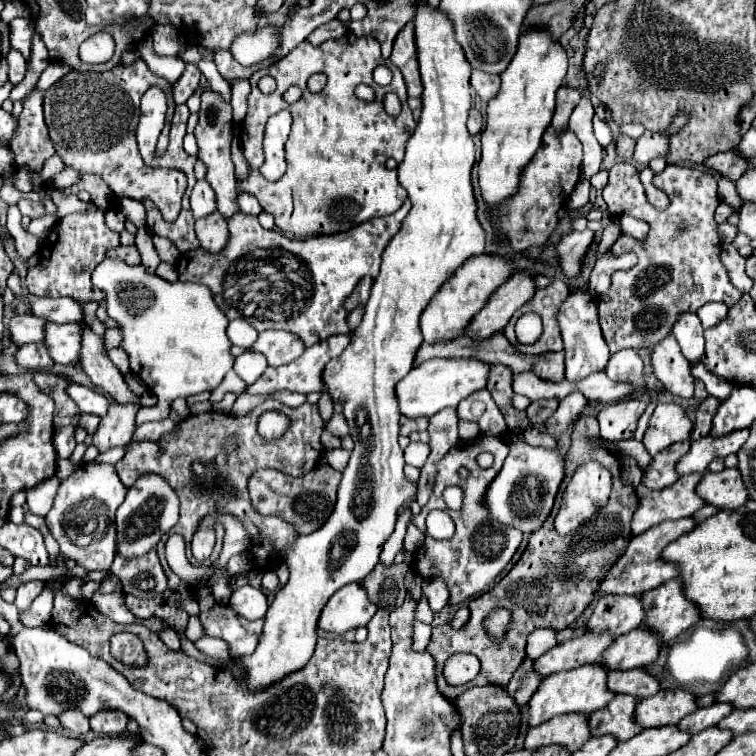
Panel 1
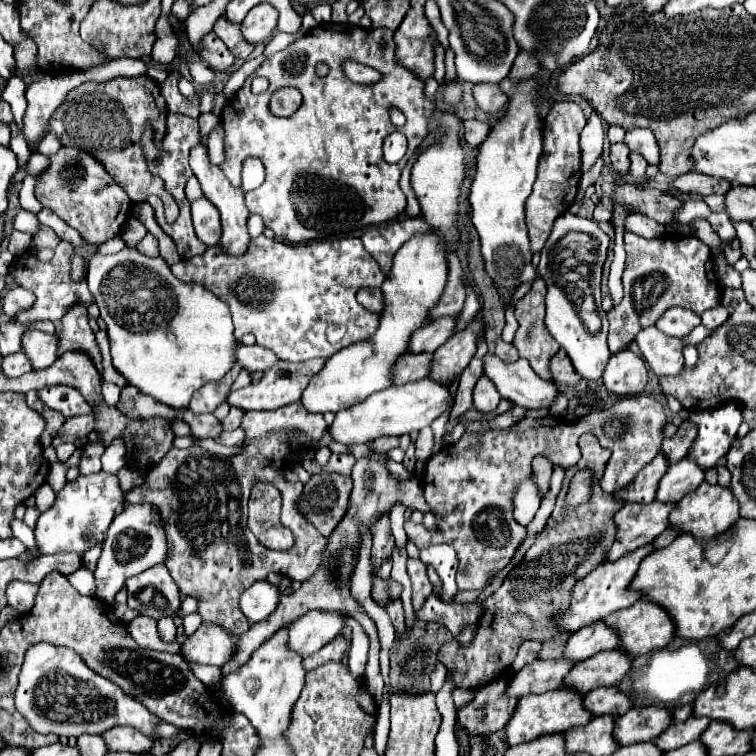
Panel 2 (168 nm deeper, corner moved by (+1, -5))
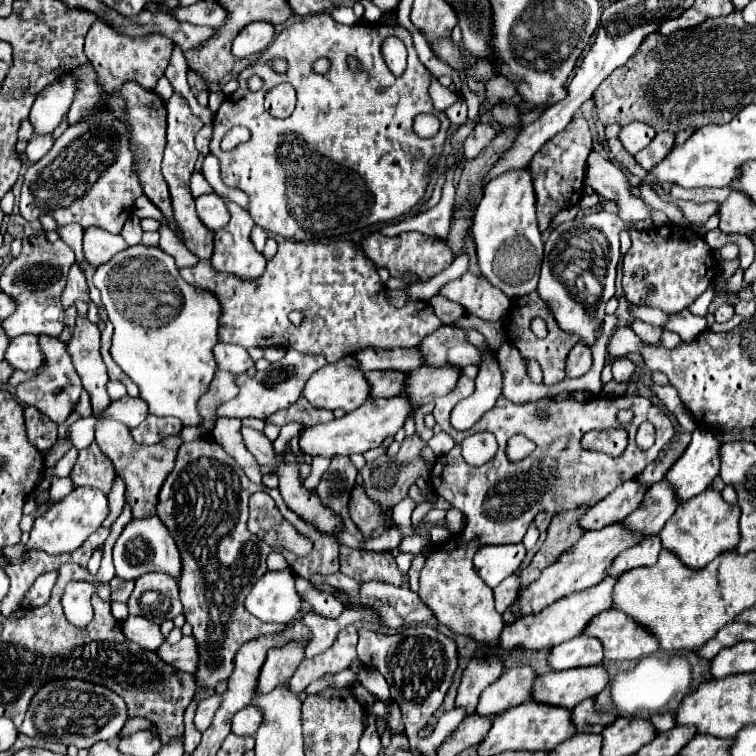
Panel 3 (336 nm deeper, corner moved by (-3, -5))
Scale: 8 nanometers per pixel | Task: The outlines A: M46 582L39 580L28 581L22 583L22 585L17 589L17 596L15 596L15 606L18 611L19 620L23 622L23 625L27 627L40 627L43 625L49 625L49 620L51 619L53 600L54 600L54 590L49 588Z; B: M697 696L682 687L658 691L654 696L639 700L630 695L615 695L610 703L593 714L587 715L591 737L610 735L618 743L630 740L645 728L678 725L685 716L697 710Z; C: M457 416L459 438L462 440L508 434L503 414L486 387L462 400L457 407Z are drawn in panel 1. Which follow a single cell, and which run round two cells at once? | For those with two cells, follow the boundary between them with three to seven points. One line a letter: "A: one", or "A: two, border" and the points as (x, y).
A: two, border (45, 584), (31, 603), (19, 610)
B: two, border (638, 701), (635, 705), (633, 716), (635, 722), (642, 729)
C: two, border (459, 421), (462, 419), (474, 421), (478, 425), (482, 436)

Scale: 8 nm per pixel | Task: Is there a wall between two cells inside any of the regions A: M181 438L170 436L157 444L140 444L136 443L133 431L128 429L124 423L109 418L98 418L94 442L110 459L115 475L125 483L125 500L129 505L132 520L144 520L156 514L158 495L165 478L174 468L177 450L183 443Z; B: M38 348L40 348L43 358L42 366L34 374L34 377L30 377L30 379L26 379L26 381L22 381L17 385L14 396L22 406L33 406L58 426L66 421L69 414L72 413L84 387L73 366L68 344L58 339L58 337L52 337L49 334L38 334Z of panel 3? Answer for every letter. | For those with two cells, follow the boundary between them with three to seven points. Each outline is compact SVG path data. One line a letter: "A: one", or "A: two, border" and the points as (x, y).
A: one
B: one

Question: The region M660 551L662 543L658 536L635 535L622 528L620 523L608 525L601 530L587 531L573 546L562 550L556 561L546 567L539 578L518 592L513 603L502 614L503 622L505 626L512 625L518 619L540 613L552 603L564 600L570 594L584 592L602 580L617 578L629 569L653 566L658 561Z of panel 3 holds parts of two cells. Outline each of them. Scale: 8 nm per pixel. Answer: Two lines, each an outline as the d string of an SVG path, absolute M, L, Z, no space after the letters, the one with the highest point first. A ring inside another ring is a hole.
M620 523L582 534L573 546L569 546L569 549L562 550L562 553L558 554L556 561L546 567L539 578L531 582L526 589L518 592L513 603L502 614L505 626L512 625L512 623L523 617L540 613L552 603L564 600L570 594L584 592L585 589L598 585L604 580L606 569L613 564L613 558L629 546L637 545L637 542L641 539L644 539L644 536L628 532L625 528L622 528Z
M658 536L644 537L644 539L637 542L637 545L629 546L625 551L618 553L617 557L613 558L613 564L609 565L609 568L605 571L604 580L617 578L621 573L625 573L629 569L653 566L658 561L660 551L662 551L662 543Z

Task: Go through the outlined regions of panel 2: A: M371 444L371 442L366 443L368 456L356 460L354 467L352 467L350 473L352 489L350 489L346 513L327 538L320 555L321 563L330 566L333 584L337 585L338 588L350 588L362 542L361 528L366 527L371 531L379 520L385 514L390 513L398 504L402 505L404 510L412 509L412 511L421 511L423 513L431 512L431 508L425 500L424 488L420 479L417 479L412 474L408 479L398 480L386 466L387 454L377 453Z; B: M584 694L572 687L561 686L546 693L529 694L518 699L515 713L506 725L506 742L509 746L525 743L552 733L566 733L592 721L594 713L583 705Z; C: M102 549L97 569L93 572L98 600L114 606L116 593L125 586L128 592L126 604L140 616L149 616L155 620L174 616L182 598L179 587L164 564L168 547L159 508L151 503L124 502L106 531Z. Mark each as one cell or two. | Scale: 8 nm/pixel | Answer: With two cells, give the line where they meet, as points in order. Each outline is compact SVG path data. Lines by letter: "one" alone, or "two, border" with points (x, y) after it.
A: one
B: one
C: two, border (163, 564), (155, 564), (130, 576), (124, 582), (124, 585)

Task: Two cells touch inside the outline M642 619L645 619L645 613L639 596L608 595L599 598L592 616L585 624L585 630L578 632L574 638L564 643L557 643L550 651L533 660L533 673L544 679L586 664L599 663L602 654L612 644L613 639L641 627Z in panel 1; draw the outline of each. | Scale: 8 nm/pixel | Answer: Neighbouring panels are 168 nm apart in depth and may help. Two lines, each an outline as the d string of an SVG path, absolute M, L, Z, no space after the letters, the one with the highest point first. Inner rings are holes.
M608 595L597 600L592 616L585 624L587 632L608 632L613 639L641 627L645 619L639 596Z
M582 630L574 638L557 643L550 651L533 660L533 673L544 679L586 664L599 663L612 641L613 636L608 632L596 634Z

